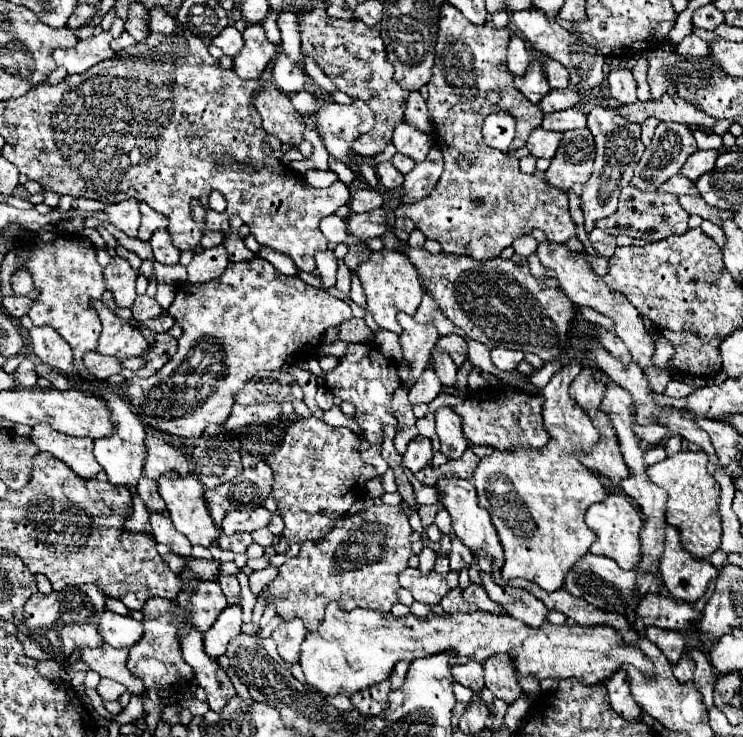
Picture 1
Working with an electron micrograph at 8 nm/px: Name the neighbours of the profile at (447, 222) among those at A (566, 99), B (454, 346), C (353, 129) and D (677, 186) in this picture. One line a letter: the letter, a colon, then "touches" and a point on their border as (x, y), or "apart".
A: touches (540, 109)
B: apart
C: apart
D: apart

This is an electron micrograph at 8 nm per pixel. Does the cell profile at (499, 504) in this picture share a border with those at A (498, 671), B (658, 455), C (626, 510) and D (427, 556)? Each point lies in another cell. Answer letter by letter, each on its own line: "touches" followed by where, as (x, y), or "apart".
A: apart
B: apart
C: touches (587, 524)
D: apart

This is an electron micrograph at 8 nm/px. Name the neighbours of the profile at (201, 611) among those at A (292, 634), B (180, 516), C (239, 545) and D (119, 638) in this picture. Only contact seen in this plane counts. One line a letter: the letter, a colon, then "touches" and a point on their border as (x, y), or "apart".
A: apart
B: apart
C: apart
D: apart

